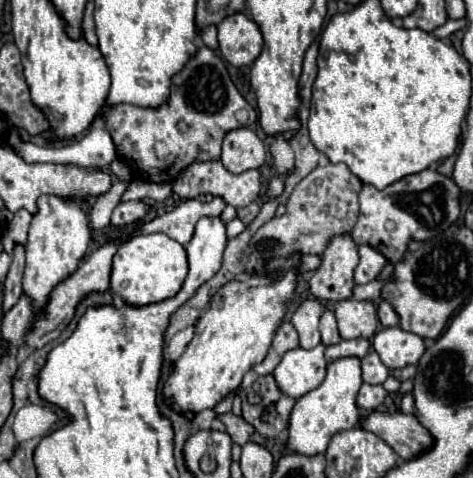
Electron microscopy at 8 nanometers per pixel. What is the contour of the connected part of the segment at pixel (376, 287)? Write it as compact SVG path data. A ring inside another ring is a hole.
M370 281L366 285L356 285L352 289L352 297L354 301L380 301L380 289L382 289L384 281Z

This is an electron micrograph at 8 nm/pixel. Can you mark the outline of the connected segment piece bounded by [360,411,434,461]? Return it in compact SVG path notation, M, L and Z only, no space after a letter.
M396 411L394 415L372 413L360 425L382 437L406 461L422 455L434 445L432 433L424 425L420 425L416 415L404 415L400 411Z

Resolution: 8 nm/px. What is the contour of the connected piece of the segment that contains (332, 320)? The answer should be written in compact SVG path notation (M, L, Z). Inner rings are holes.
M326 311L320 319L320 335L322 335L322 345L334 345L340 339L338 327L336 327L336 317L332 311Z

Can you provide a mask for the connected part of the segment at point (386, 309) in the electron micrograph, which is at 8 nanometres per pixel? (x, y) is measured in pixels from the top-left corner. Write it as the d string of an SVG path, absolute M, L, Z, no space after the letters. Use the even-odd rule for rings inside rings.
M380 301L380 303L378 303L378 319L380 319L382 327L398 325L398 315L396 315L396 311L392 309L392 305L386 303L386 301Z

